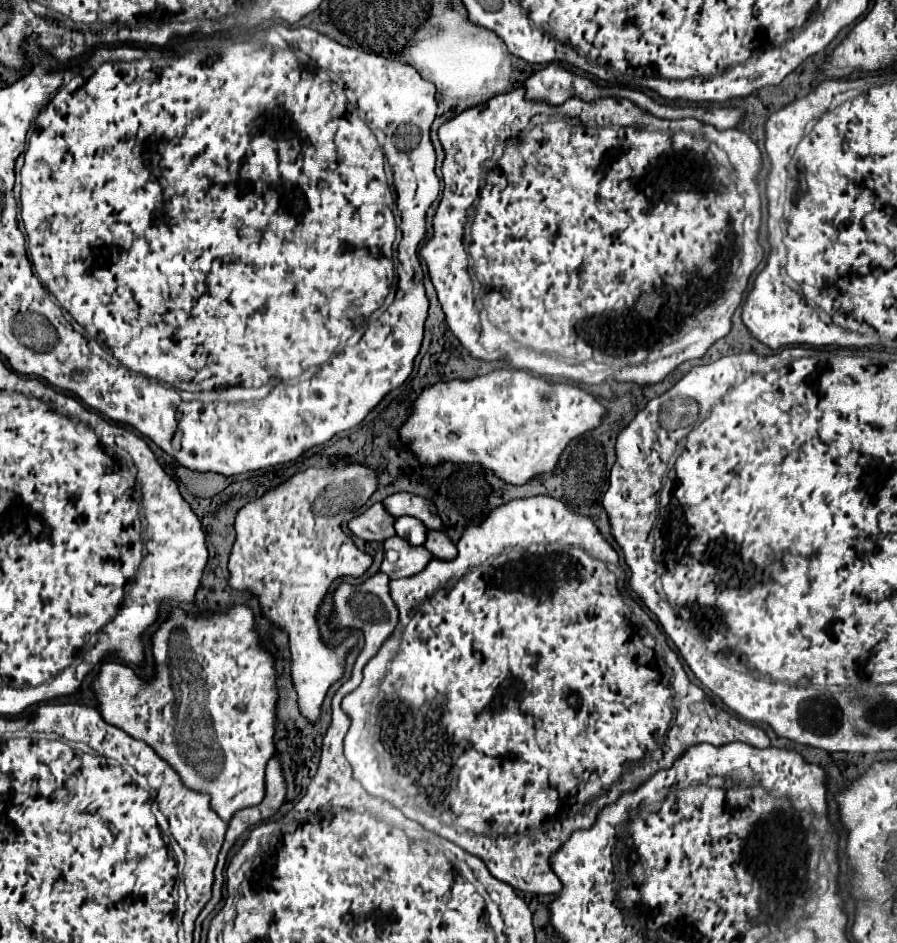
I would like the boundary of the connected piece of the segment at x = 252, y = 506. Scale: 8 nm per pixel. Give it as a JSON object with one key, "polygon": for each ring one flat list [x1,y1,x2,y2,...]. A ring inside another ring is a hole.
{"polygon":[[338,464,338,466,328,466,328,468,324,468,324,470,308,468,306,472,294,474,286,484,282,484,282,486,278,486,278,488,266,492,262,498,258,498,258,500,254,500,254,502,246,504,246,506,238,512,238,516,236,516,236,524,234,524,234,528,236,528,236,542,234,542,234,548,232,548,232,554,230,554,230,562,228,562,230,586,236,588,236,590,250,590,252,594,256,594,258,600,260,600,260,606,262,606,264,614,266,614,276,626,280,626,280,628,284,628,284,630,288,632,288,636,290,636,290,650,292,650,292,680,294,680,294,686,296,686,296,692,298,692,300,712,302,712,308,720,312,720,312,722,320,716,320,704,322,704,322,700,324,700,328,688,330,688,336,680,342,678,342,672,344,672,344,656,346,656,346,652,356,644,356,638,352,638,352,636,350,636,338,650,332,650,332,648,328,648,326,644,320,642,320,638,318,638,318,626,316,626,316,608,318,608,318,602,322,600,322,596,324,596,326,590,330,588,332,580,336,580,336,578,340,578,340,576,360,576,360,574,364,574,364,572,368,570,368,566,372,564,372,558,370,558,368,554,360,552,360,550,354,546,352,538,348,538,348,536,342,532,342,528,340,528,340,524,342,524,342,510,358,510,360,506,364,506,364,502,372,496,374,490,376,490,376,474,374,474,370,468,364,468,364,466,358,466,358,464,350,464,350,466,340,466,340,464]]}

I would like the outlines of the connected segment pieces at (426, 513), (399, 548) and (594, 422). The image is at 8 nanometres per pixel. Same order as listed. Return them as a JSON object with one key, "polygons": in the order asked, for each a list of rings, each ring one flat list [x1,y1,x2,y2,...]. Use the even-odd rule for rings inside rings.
{"polygons":[[[396,492,396,494,390,494,382,504,384,504,386,512,394,518,414,516,414,518,422,520,426,528,442,530,442,520,440,520,434,504,424,500,422,496,408,494,408,492]],[[392,536,384,540,384,560,380,570,386,572,390,578,404,578,412,576,430,562,432,554,424,546,410,546,404,538]],[[510,368,496,370,486,376,476,376,472,380,436,382,432,386,426,386,412,402,406,420,398,428,398,436,400,442,420,460,420,464,478,464,506,484,522,486,538,474,554,472,568,442,590,432,590,428,600,426,604,416,604,406,590,392,578,388,576,384,550,382,542,376,530,374,528,370]]]}

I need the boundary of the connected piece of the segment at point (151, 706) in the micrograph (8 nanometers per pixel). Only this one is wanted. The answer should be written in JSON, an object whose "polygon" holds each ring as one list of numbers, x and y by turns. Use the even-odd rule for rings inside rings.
{"polygon":[[236,604,224,612,206,610,194,616,176,606,170,610,166,622,152,634,152,656,154,674,150,680,140,678,133,667,124,663,105,661,101,664,90,686,98,702,98,712,108,724,124,730,132,738,144,740,176,770,186,788,208,794,210,808,224,822,230,822,238,810,264,800,264,770,276,752,276,660,262,646,254,612,246,604]]}

